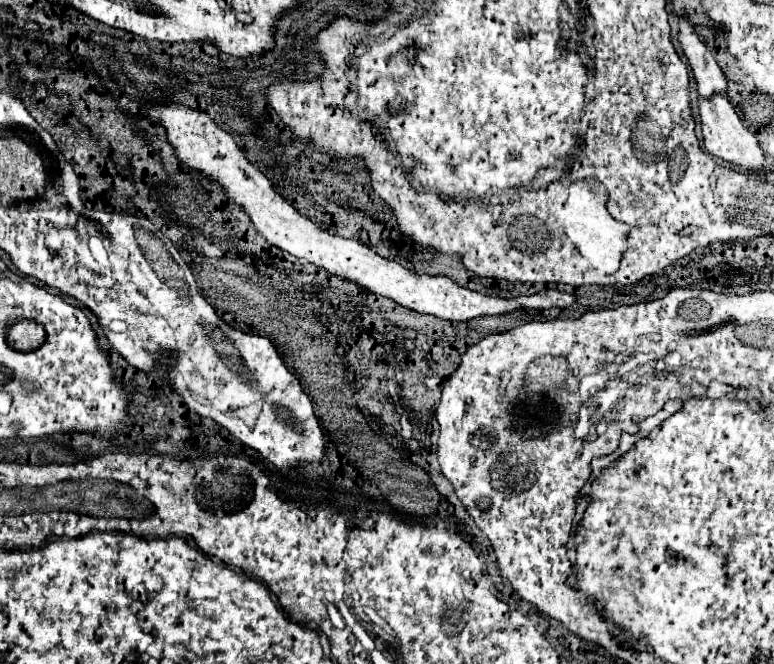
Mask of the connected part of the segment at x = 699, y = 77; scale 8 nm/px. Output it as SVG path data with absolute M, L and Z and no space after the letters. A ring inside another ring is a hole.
M680 22L680 44L688 58L688 64L692 68L692 74L698 82L698 94L702 98L712 98L714 94L728 96L728 80L720 66L716 64L714 56L708 52L708 48L700 42L696 32L690 24Z

